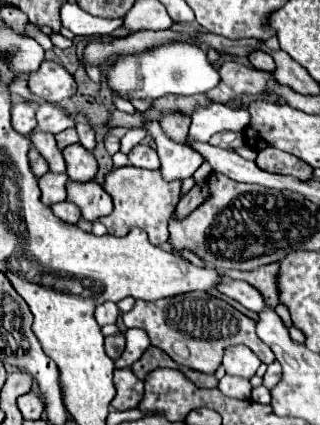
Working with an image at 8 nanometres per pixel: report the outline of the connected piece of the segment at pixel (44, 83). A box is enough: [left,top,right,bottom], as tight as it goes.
[28,61,76,103]

